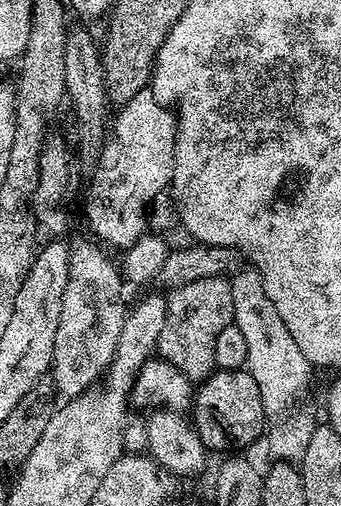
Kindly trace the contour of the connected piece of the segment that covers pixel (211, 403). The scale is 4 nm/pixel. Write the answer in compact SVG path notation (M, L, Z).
M223 368L214 370L200 381L196 389L191 421L194 430L209 450L214 453L228 453L237 443L249 444L255 441L265 428L266 415L253 376L244 369Z

